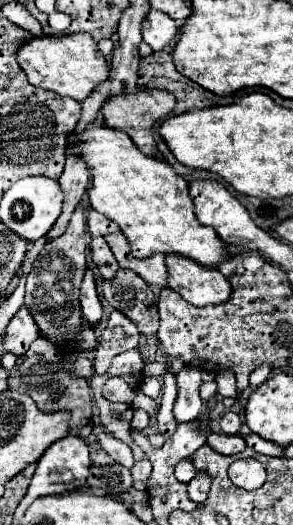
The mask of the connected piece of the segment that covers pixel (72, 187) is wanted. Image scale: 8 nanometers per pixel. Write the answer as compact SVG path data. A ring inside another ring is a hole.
M68 151L66 153L66 167L58 179L60 187L64 191L64 209L62 209L62 215L58 217L56 225L48 231L48 241L54 237L60 237L64 233L72 211L76 209L78 201L84 197L88 179L90 179L90 169L88 169L86 161L82 161L80 155L74 155L72 151Z

